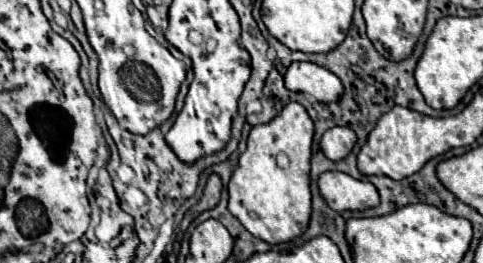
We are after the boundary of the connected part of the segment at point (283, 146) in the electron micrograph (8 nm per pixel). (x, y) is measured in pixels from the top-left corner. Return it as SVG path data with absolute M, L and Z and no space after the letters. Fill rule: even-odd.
M289 102L281 114L269 124L259 124L251 130L247 150L239 156L237 170L229 182L229 212L255 236L267 244L283 244L299 238L311 216L311 144L313 120L299 102ZM279 152L289 156L289 168L279 168L275 158Z

